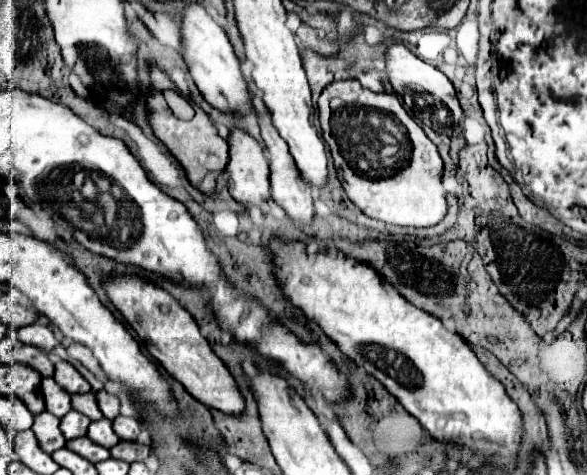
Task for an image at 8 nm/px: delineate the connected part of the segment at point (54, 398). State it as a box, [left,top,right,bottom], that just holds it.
[42,377,72,417]

